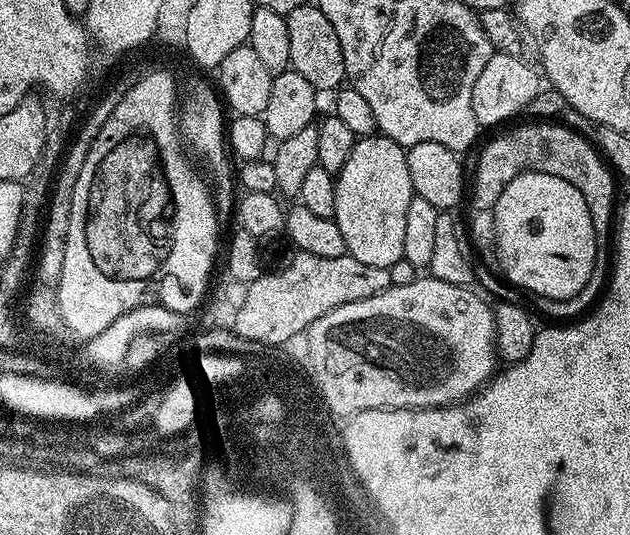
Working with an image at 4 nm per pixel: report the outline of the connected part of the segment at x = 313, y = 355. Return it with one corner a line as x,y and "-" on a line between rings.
417,278
408,284
392,284
385,291
373,297
361,298
360,301
349,302
329,310
323,317
317,318
305,331
307,350
305,356
310,361
313,371
321,382
320,394
328,410
336,418
350,418
365,410
381,410
382,408
442,408
444,404
462,401
464,397
475,395
484,384
496,375
497,353
495,350
495,313
492,305
486,304
475,290
467,290
461,286
453,286
449,282
441,282
434,278

